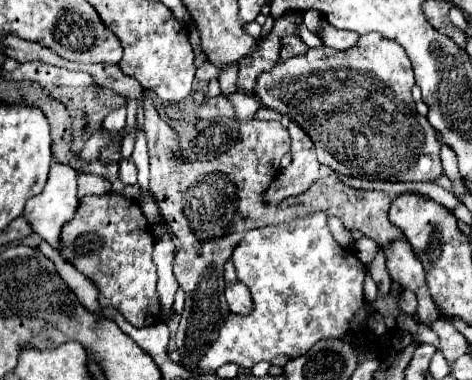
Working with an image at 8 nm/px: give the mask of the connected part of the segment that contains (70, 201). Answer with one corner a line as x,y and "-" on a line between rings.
53,162
51,164
51,172
49,172
49,180
45,184
45,190
39,196
27,200
23,216
31,224
33,232
37,232
43,240
47,240
53,248
59,250
61,226
75,216
77,200
79,200
77,198
77,172
71,166
63,166
59,162

